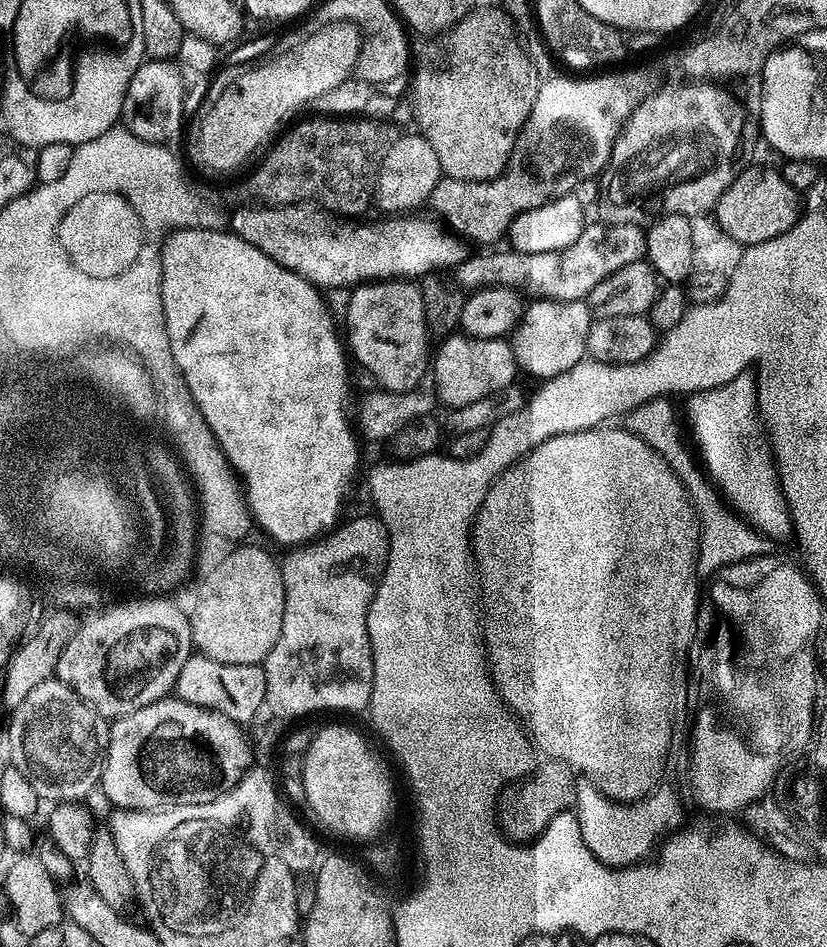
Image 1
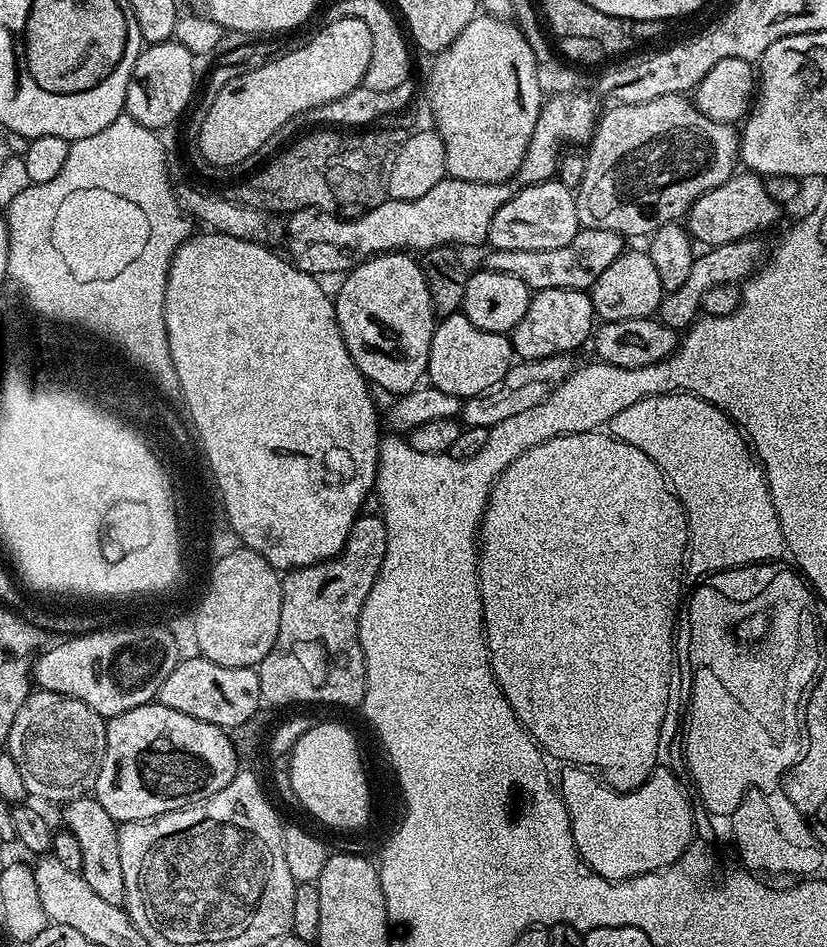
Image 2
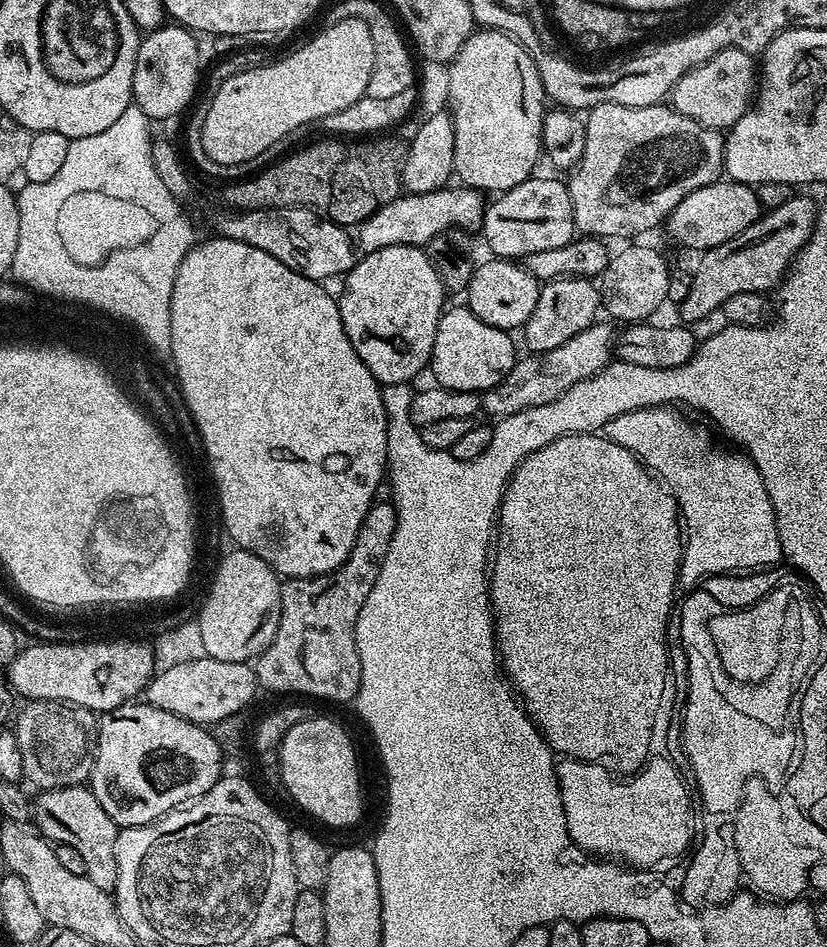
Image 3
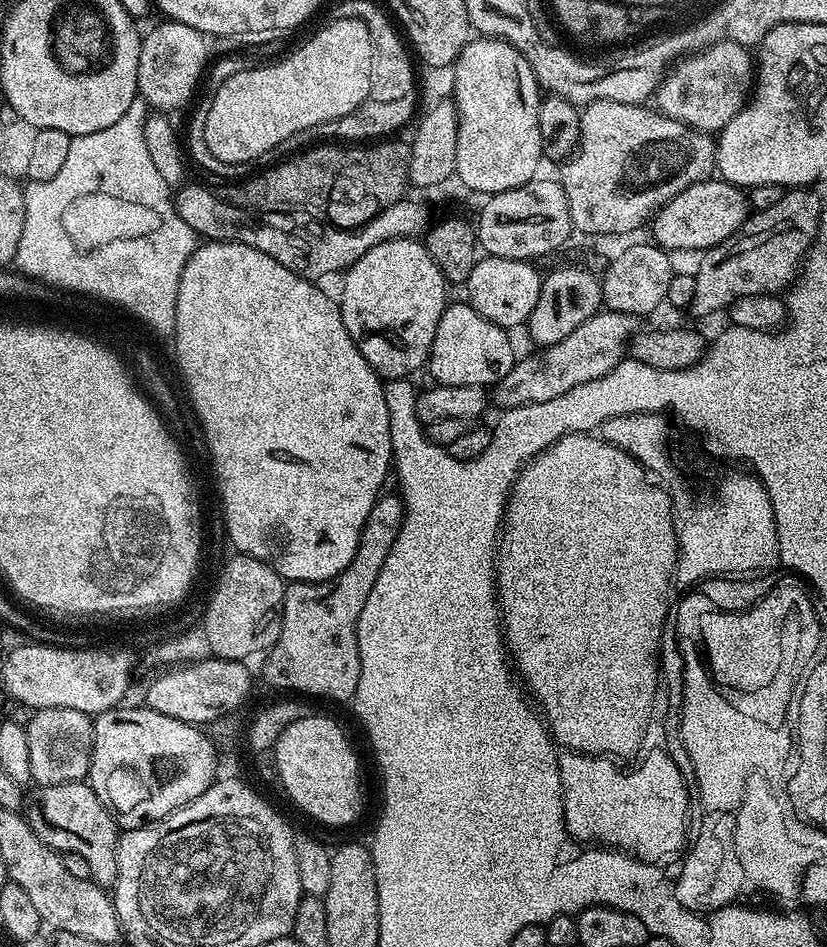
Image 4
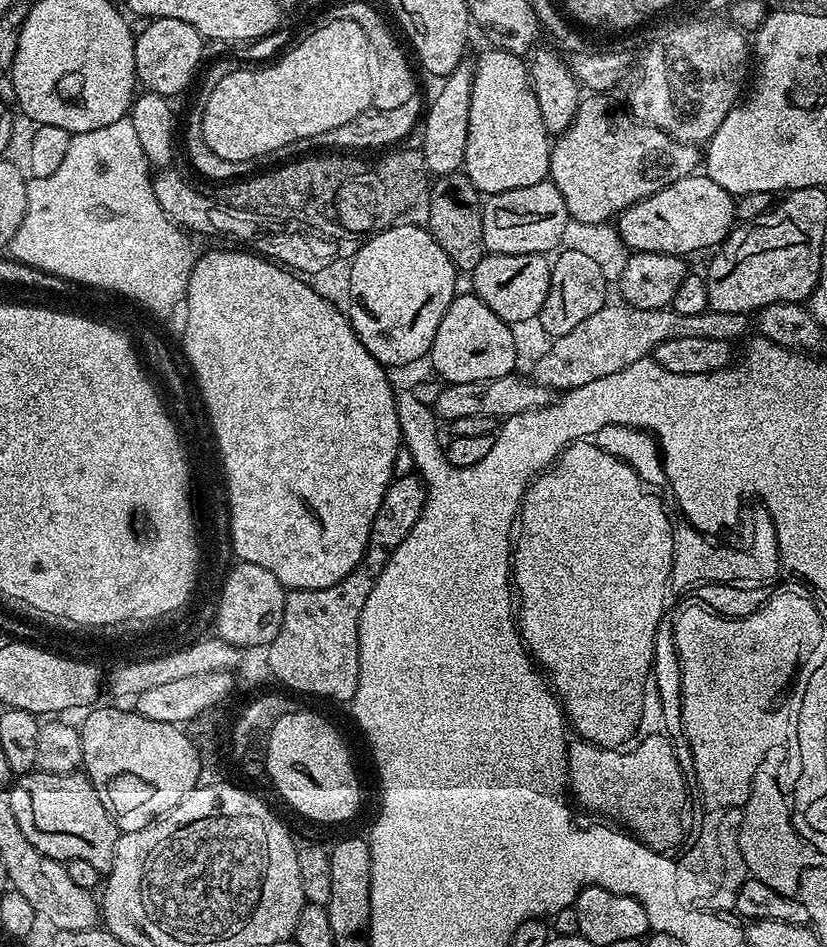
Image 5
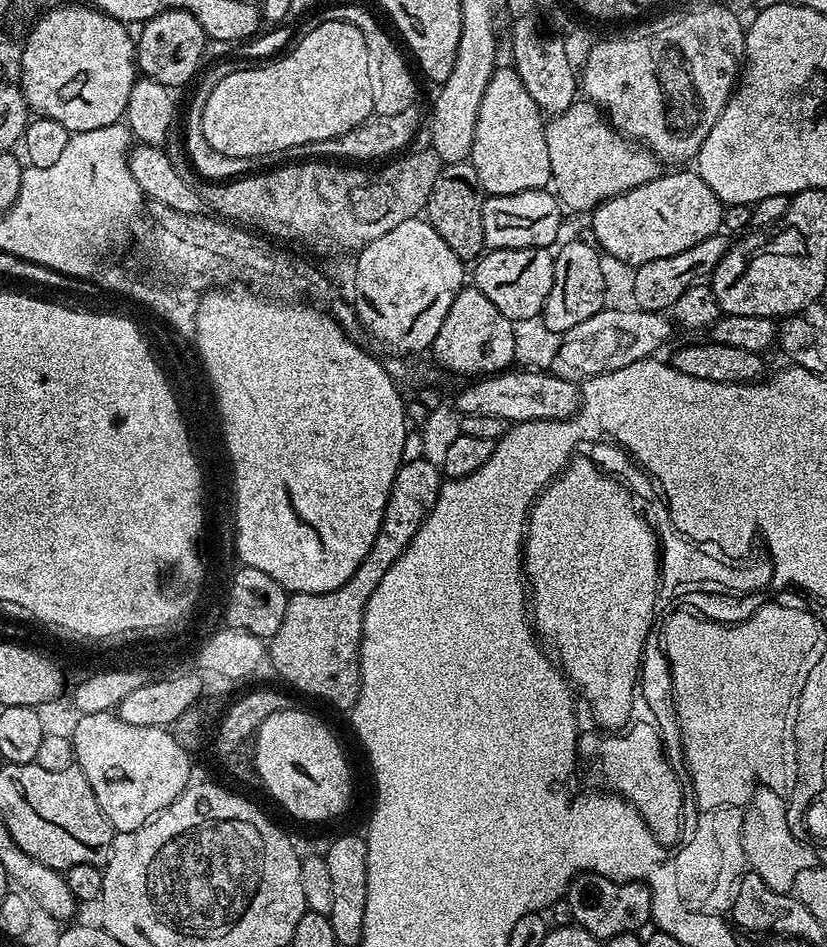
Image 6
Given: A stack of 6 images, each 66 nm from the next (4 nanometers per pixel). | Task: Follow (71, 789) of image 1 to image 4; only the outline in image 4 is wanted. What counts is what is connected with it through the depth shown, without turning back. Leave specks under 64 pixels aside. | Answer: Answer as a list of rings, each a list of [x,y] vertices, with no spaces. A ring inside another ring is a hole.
[[[62,706],[38,708],[26,720],[30,738],[30,770],[37,785],[75,784],[83,781],[92,761],[93,717]]]

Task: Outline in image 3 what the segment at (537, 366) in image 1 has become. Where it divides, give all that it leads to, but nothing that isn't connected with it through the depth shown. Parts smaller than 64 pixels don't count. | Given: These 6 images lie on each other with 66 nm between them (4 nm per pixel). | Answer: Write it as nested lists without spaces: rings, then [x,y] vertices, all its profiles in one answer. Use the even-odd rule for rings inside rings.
[[[559,276],[543,285],[538,294],[538,302],[534,302],[534,314],[524,323],[522,335],[528,343],[527,351],[535,354],[554,350],[554,346],[562,346],[562,342],[570,342],[574,334],[586,330],[597,323],[596,311],[601,311],[600,289],[591,279],[583,276]]]

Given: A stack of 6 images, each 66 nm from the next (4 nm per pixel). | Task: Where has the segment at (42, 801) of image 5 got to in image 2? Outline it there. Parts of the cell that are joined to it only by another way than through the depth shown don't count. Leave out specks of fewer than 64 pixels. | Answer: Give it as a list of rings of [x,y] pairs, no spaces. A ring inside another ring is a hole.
[[[91,795],[80,796],[63,805],[64,824],[67,831],[78,838],[82,846],[82,875],[90,890],[111,904],[123,905],[126,882],[122,874],[122,854],[118,854],[118,822],[102,810],[102,806]]]

